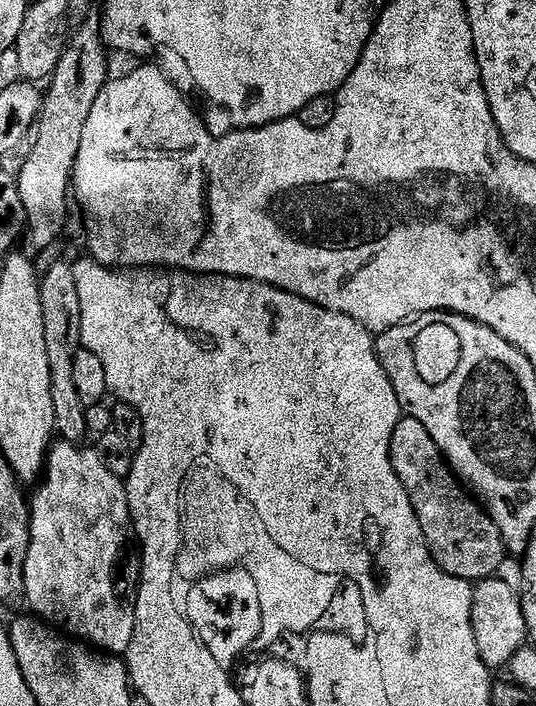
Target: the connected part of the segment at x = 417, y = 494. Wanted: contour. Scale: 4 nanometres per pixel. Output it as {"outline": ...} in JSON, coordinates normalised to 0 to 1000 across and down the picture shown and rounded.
{"outline":[[[756,588],[743,598],[743,603],[735,603],[735,615],[728,620],[728,654],[735,660],[735,671],[743,671],[750,688],[757,688],[757,700],[765,700],[772,728],[780,728],[787,756],[795,762],[799,778],[813,800],[832,813],[875,824],[894,824],[924,817],[931,812],[925,809],[940,799],[940,788],[944,789],[937,756],[929,745],[922,745],[910,727],[858,684],[851,670],[836,661],[836,653],[828,650],[826,640],[817,637],[817,632],[810,632],[810,620],[802,620],[802,613],[795,609],[795,603],[787,603],[787,598]]]}

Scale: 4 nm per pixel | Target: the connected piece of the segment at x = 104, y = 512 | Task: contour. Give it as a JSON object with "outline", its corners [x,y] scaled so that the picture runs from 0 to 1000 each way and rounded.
{"outline":[[[106,622],[90,637],[90,649],[82,653],[82,673],[65,687],[63,695],[56,703],[56,779],[49,783],[49,836],[45,850],[54,856],[58,865],[84,884],[95,884],[99,890],[114,897],[125,898],[144,909],[155,909],[174,919],[196,926],[231,926],[237,925],[243,909],[250,904],[250,887],[254,885],[254,868],[244,860],[239,861],[216,846],[216,827],[209,823],[209,814],[216,810],[216,792],[224,788],[224,780],[231,776],[239,759],[243,765],[243,749],[246,748],[246,729],[239,715],[239,694],[233,681],[222,680],[198,661],[198,654],[179,640],[177,633],[160,635],[155,627],[134,627],[131,625]]]}

